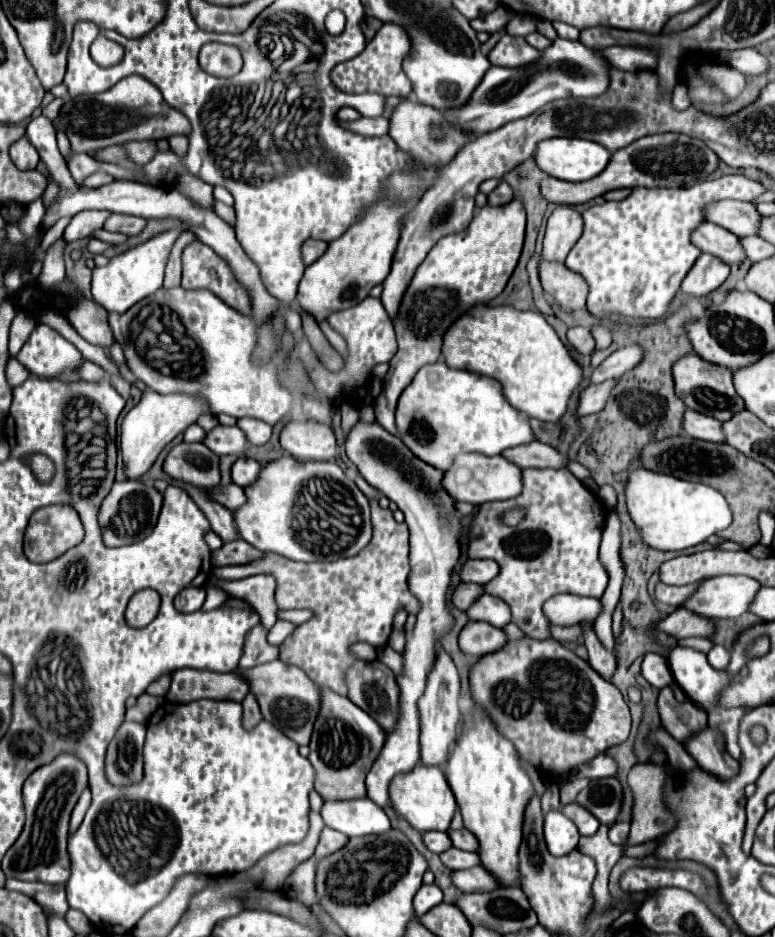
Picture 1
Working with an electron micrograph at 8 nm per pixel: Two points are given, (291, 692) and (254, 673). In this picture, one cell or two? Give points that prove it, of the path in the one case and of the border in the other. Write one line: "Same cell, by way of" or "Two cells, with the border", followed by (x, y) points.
Same cell, by way of (273, 674)

